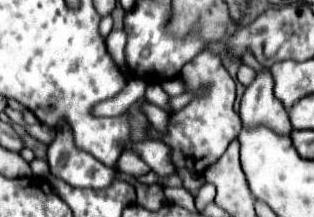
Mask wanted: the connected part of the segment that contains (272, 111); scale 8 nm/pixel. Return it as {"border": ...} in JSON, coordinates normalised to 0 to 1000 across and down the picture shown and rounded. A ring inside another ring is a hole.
{"border":[[[834,309],[815,336],[815,364],[783,401],[764,465],[764,539],[777,576],[847,576],[885,613],[924,613],[930,576],[911,502],[873,447],[866,419],[866,336],[854,309]]]}

